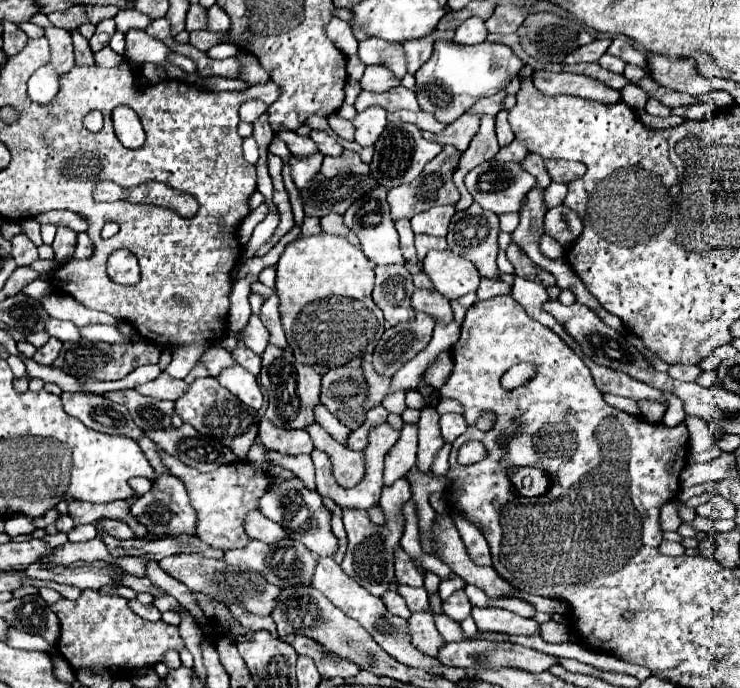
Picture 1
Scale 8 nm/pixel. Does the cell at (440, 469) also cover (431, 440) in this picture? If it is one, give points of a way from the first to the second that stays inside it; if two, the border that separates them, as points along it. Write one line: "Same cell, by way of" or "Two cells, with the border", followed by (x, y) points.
Two cells, with the border (433, 473), (433, 464), (435, 457), (438, 456), (438, 452), (443, 448), (443, 445), (445, 443)

